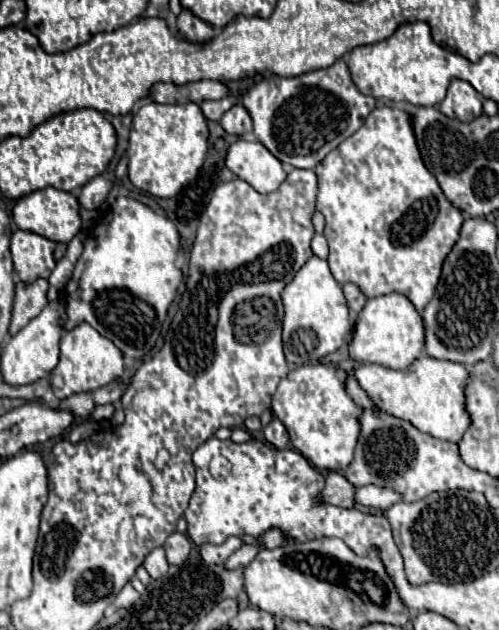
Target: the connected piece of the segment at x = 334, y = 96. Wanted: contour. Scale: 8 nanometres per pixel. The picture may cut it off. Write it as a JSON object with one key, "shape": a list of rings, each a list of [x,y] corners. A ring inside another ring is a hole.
{"shape":[[[337,60],[331,68],[307,72],[295,78],[271,74],[247,90],[241,100],[235,96],[225,96],[223,100],[205,100],[201,110],[207,120],[221,120],[223,112],[237,102],[249,110],[259,142],[283,164],[291,164],[295,168],[315,168],[323,156],[349,138],[375,108],[375,98],[363,96],[355,88],[343,60]]]}

